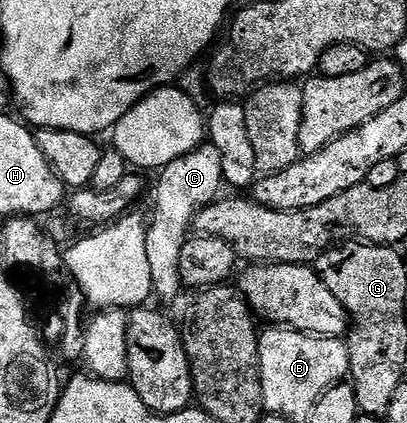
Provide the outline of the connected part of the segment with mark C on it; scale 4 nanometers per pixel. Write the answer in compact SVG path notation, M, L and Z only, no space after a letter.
M202 144L190 154L179 156L179 160L171 160L171 164L161 169L158 178L161 179L157 182L157 211L153 214L153 222L151 218L148 223L145 243L154 295L169 302L183 293L179 256L183 252L183 244L190 237L195 215L203 207L216 202L222 193L223 164L212 144Z

